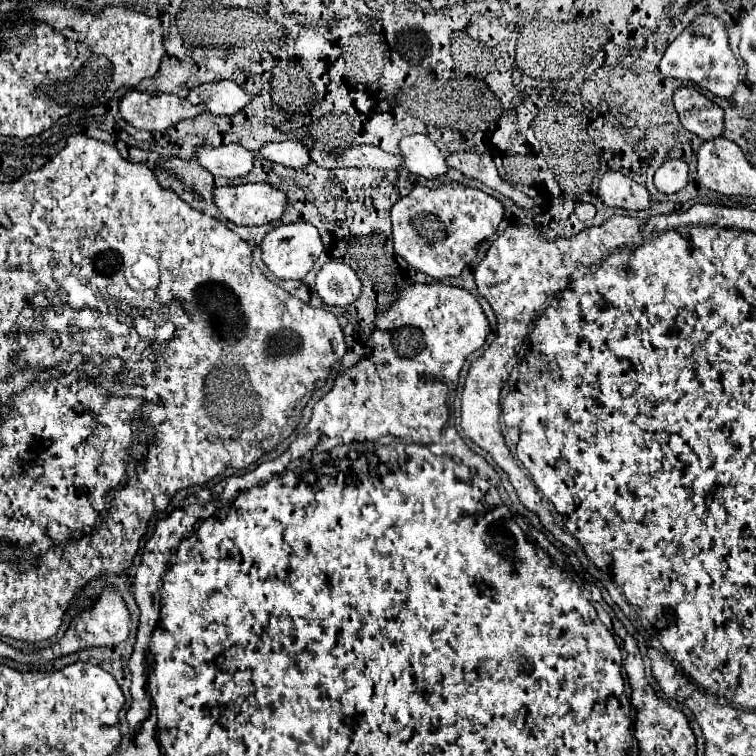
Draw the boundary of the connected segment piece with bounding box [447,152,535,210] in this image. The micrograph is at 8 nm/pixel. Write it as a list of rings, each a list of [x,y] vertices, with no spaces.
[[[453,152],[453,154],[447,156],[447,162],[449,162],[449,168],[455,168],[463,176],[473,178],[473,180],[497,190],[499,194],[503,194],[509,200],[513,200],[517,206],[521,206],[525,210],[533,210],[535,208],[535,202],[527,194],[523,194],[521,190],[513,188],[511,184],[507,184],[499,176],[491,156],[477,154],[477,152]]]

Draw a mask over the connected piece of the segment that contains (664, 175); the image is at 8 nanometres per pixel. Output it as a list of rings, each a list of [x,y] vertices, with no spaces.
[[[669,160],[655,172],[655,188],[663,194],[675,194],[687,186],[689,166],[685,160]]]

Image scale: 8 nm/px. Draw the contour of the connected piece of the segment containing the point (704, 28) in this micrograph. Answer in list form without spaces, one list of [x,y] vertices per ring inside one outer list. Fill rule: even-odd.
[[[713,14],[697,16],[697,20],[669,44],[665,56],[659,62],[659,72],[665,78],[673,78],[679,82],[691,80],[693,84],[709,90],[715,96],[729,98],[739,84],[739,62],[729,48],[723,22]]]

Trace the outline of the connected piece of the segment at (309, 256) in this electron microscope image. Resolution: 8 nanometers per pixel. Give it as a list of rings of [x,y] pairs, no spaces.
[[[297,222],[297,224],[281,224],[273,228],[261,242],[263,250],[263,262],[269,266],[269,270],[283,280],[301,280],[307,276],[307,272],[313,268],[315,260],[323,252],[323,242],[313,224]]]

